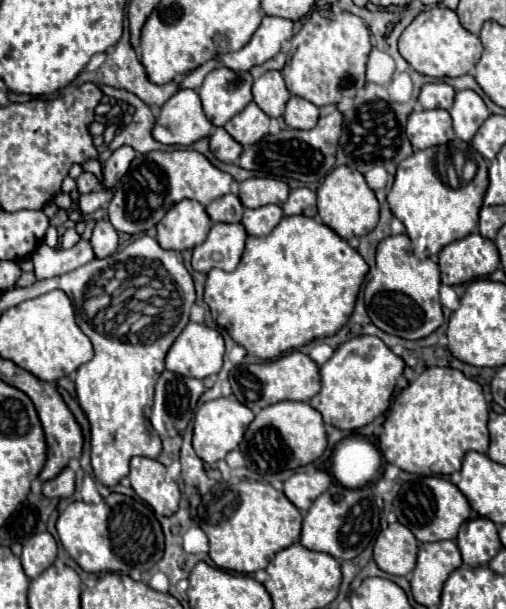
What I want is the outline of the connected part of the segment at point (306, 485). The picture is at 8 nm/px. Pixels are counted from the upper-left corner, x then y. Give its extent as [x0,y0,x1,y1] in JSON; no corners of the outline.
[283,471,331,513]

